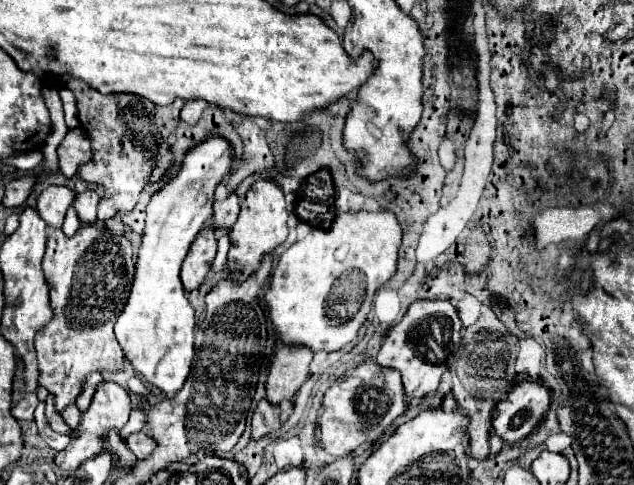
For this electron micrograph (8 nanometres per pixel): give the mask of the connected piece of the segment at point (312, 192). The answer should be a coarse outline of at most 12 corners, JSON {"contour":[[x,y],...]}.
{"contour":[[329,169],[305,177],[295,201],[301,221],[327,229],[335,207]]}

